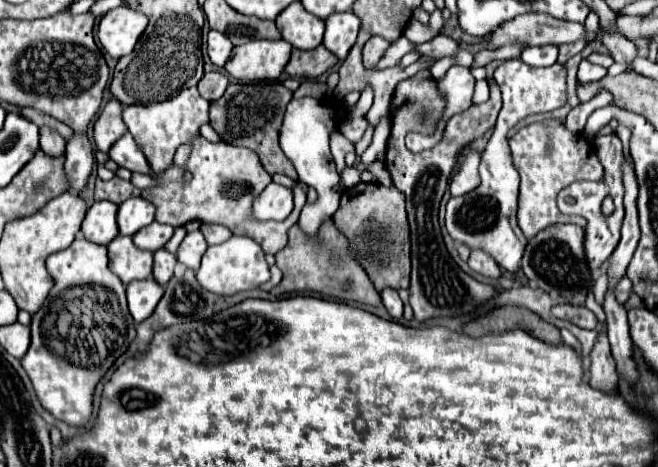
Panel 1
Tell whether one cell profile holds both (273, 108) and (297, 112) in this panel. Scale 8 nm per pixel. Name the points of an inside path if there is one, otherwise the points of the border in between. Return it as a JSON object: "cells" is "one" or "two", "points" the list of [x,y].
{"cells":"two","points":[[293,97],[288,104],[283,119],[279,143],[284,154],[294,164],[299,181]]}

